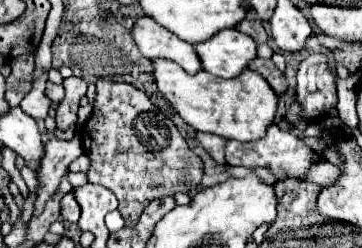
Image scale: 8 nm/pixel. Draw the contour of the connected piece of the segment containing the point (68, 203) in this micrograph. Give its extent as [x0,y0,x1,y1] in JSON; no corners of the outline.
[61,194,79,222]

